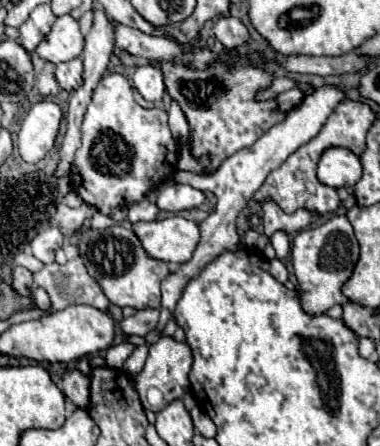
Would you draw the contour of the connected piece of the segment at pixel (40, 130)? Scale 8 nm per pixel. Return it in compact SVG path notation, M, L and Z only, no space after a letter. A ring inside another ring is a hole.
M43 100L31 106L17 134L17 148L25 162L39 162L53 148L61 122L61 108Z

